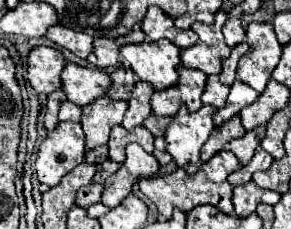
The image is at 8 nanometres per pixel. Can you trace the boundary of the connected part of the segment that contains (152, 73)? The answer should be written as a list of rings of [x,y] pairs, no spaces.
[[[171,40],[127,44],[121,48],[121,56],[131,64],[133,72],[153,84],[155,90],[167,90],[179,80],[177,66],[181,62],[181,50]]]

